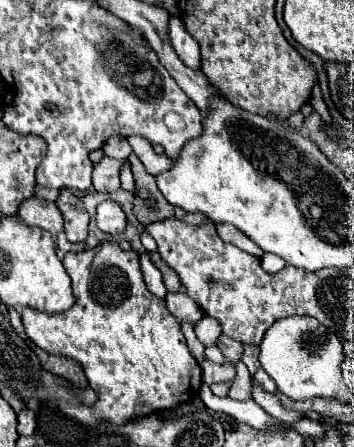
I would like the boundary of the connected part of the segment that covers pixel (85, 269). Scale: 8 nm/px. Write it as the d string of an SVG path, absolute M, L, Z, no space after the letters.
M102 241L98 247L90 251L66 253L64 269L72 279L72 291L76 303L66 313L52 315L29 307L22 309L24 331L28 339L46 353L78 361L84 369L90 387L98 395L98 403L92 407L68 407L59 399L54 399L54 404L48 404L49 407L62 411L68 417L78 419L86 425L90 423L94 425L98 423L98 419L122 425L142 415L150 415L162 409L174 409L180 403L186 403L198 395L202 383L200 365L190 355L186 339L180 331L180 323L166 309L166 301L154 297L146 289L136 251L122 251L116 241Z

